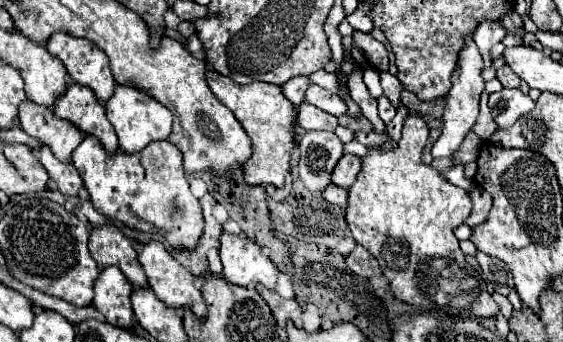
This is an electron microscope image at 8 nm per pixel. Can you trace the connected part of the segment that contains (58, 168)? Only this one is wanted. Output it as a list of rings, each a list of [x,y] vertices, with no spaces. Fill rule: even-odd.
[[[41,145],[41,151],[39,151],[39,161],[41,165],[47,169],[49,177],[55,181],[57,189],[65,195],[77,195],[79,193],[79,187],[83,185],[81,177],[79,177],[79,171],[75,169],[75,165],[71,163],[61,163],[53,153],[51,149],[47,149],[47,145]]]

